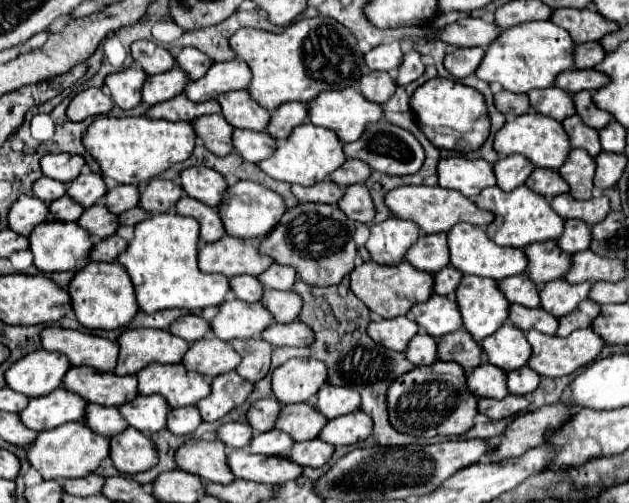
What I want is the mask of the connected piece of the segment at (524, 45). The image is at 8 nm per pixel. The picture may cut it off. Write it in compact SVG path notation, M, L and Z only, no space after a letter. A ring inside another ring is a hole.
M524 22L504 30L486 50L482 64L476 70L476 76L484 82L500 82L504 90L510 92L528 92L532 88L550 88L556 76L564 70L574 68L574 48L564 28L548 22Z

